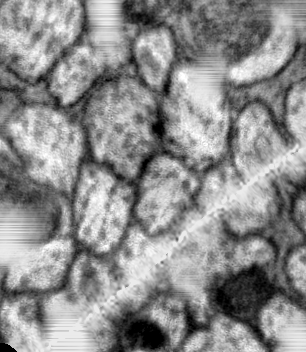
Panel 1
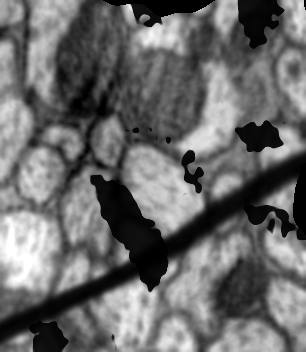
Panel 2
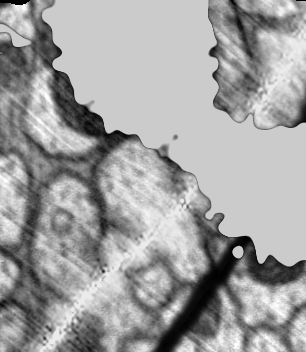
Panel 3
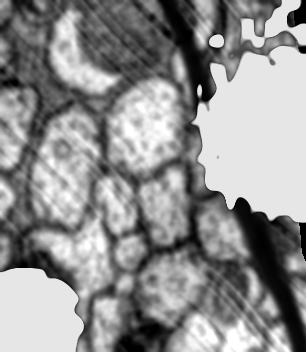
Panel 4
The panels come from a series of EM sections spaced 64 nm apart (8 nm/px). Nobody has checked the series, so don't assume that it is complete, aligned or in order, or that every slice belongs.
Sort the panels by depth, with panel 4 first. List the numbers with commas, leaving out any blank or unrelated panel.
4, 3, 2, 1

